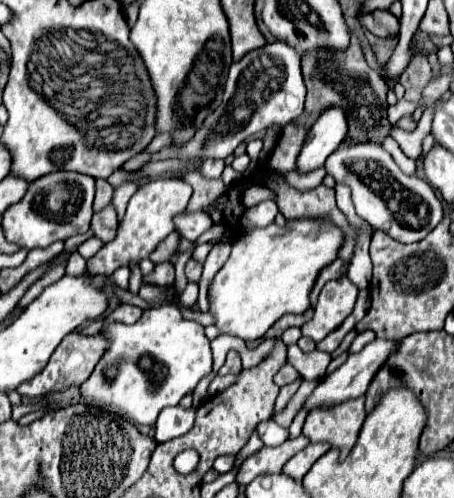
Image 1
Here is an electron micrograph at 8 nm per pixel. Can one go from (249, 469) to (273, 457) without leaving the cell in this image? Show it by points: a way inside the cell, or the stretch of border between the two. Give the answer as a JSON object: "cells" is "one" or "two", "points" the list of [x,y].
{"cells":"one","points":[[257,469],[264,461]]}

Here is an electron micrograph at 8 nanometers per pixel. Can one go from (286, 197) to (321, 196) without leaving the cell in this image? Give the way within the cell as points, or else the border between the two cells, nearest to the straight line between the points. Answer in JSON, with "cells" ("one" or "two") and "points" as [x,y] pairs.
{"cells":"one","points":[[313,202],[324,202]]}

